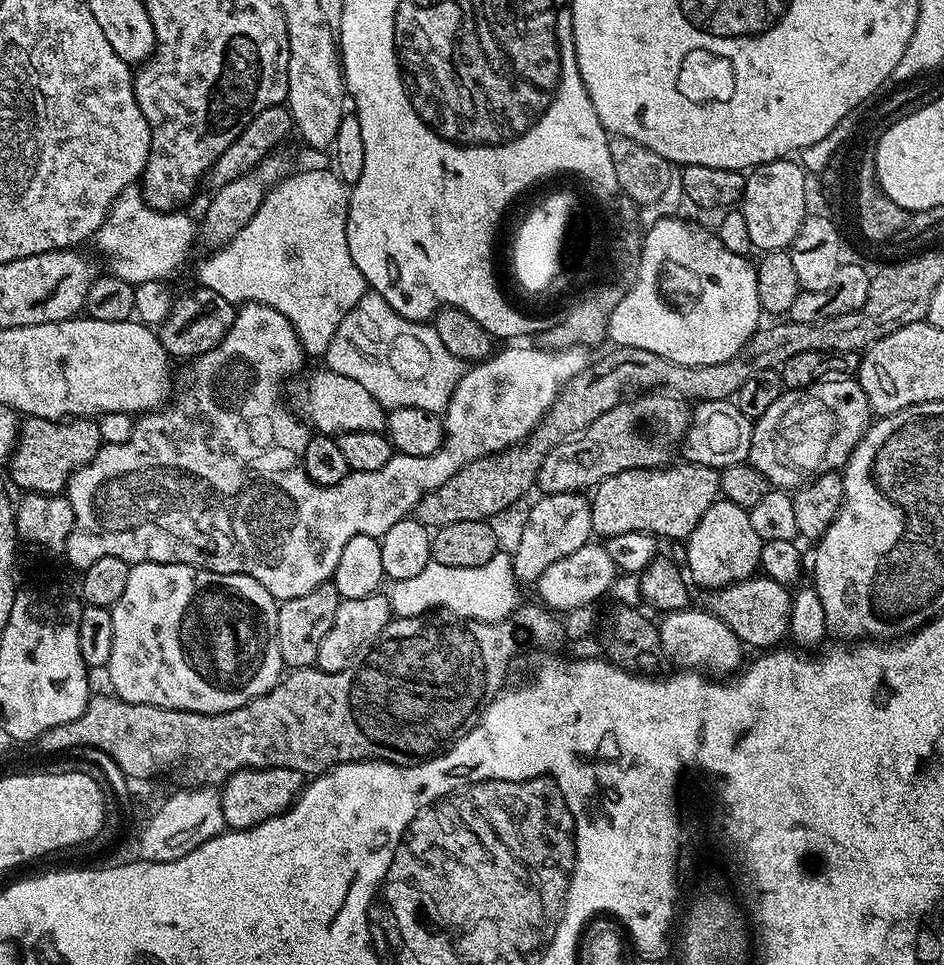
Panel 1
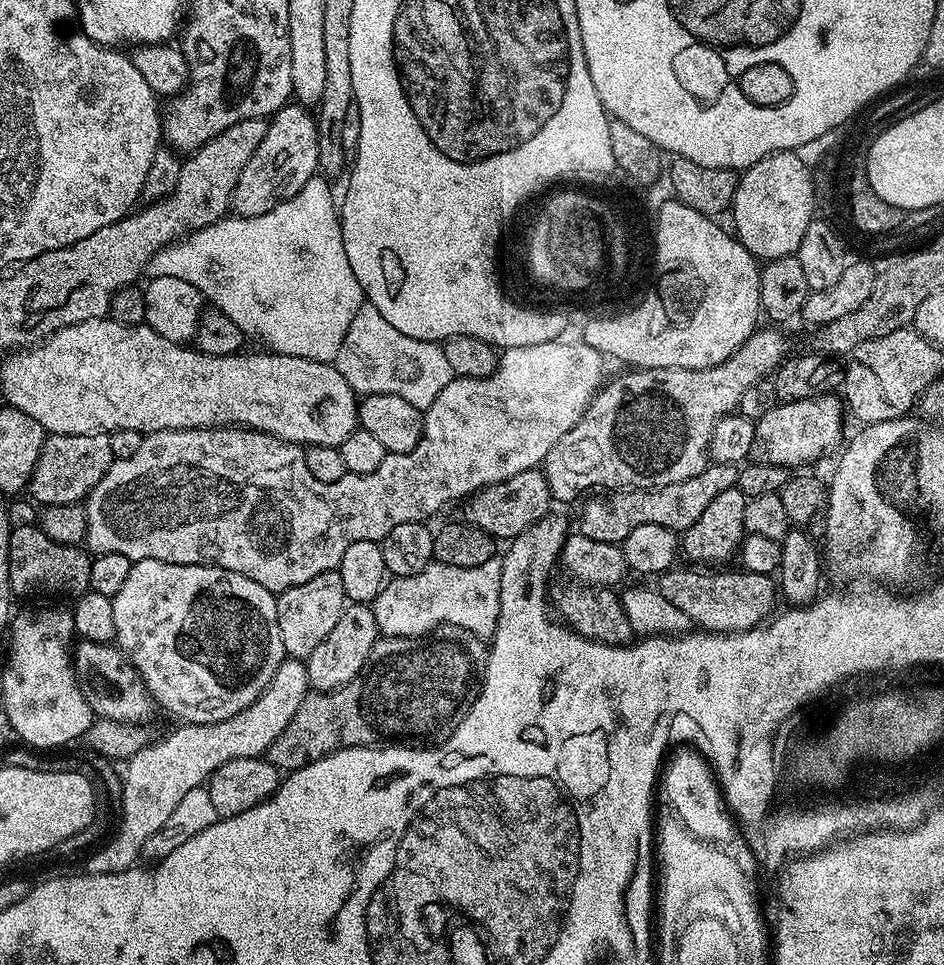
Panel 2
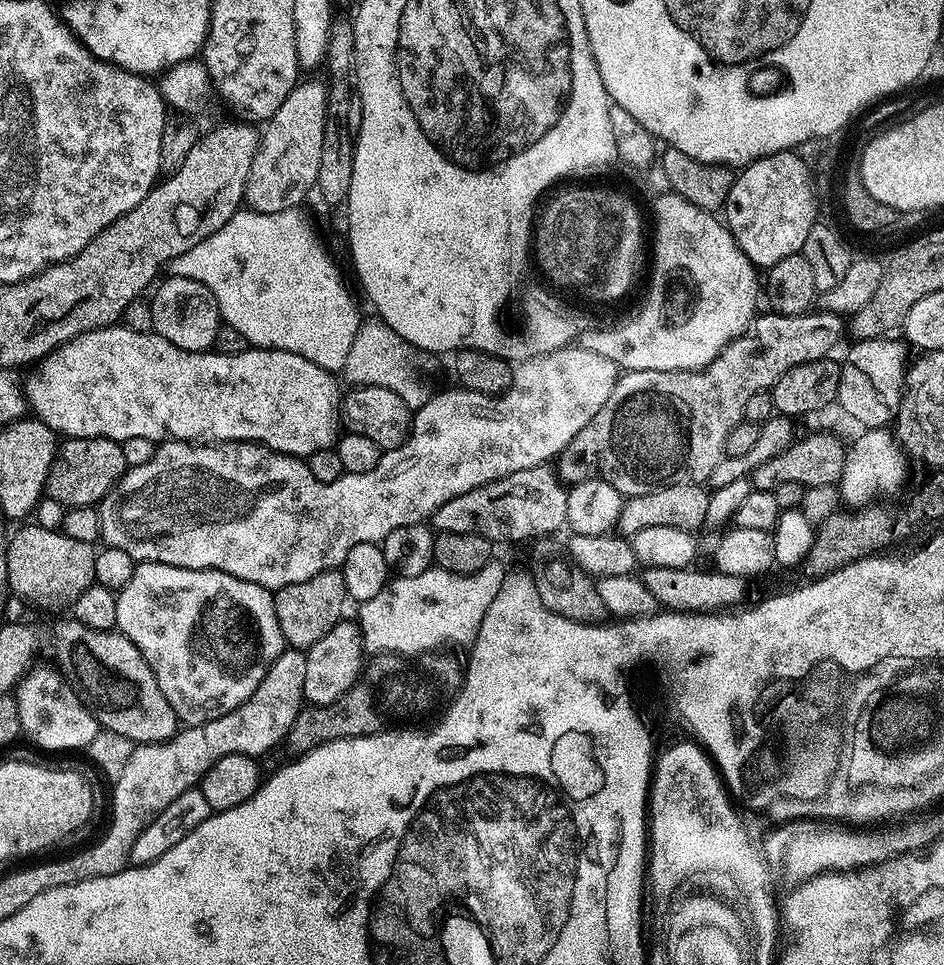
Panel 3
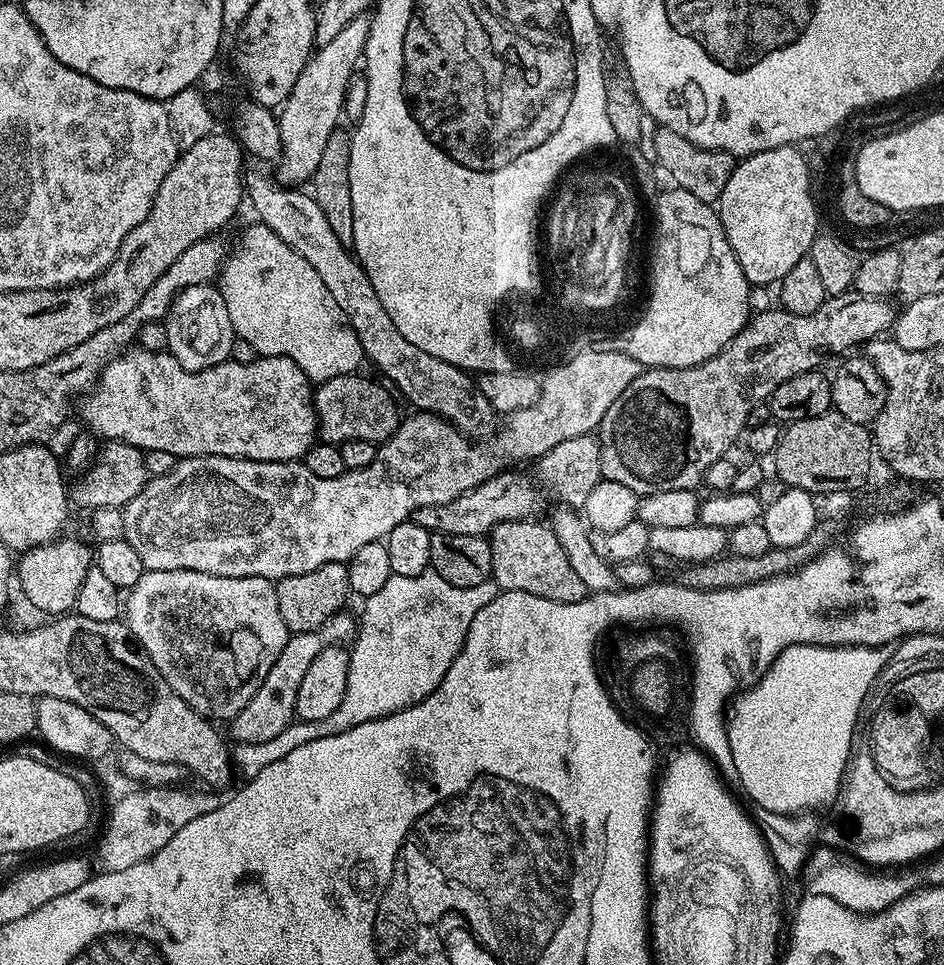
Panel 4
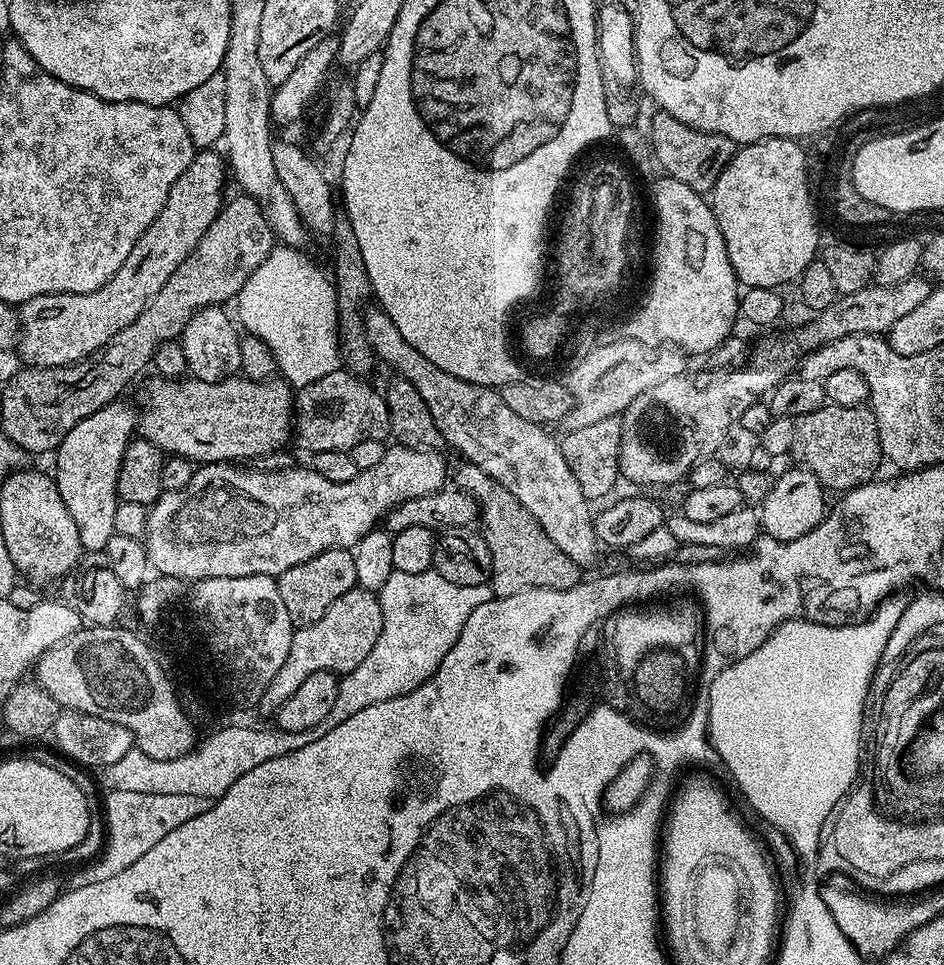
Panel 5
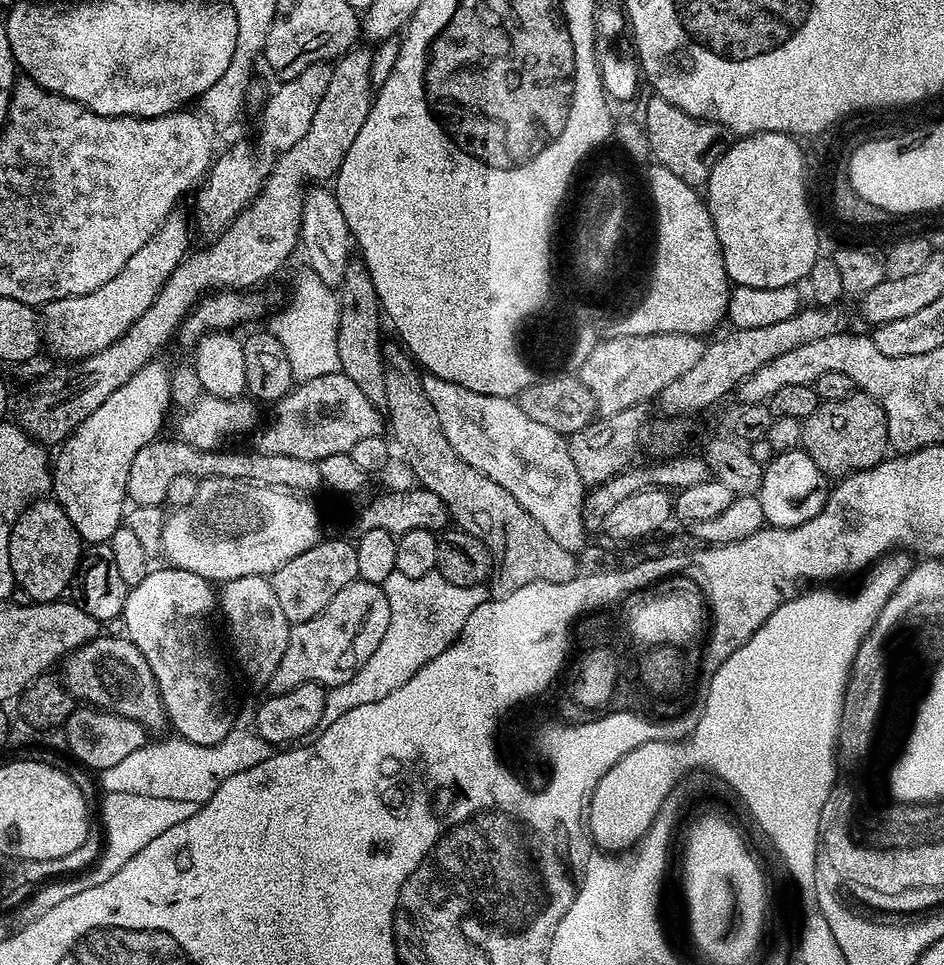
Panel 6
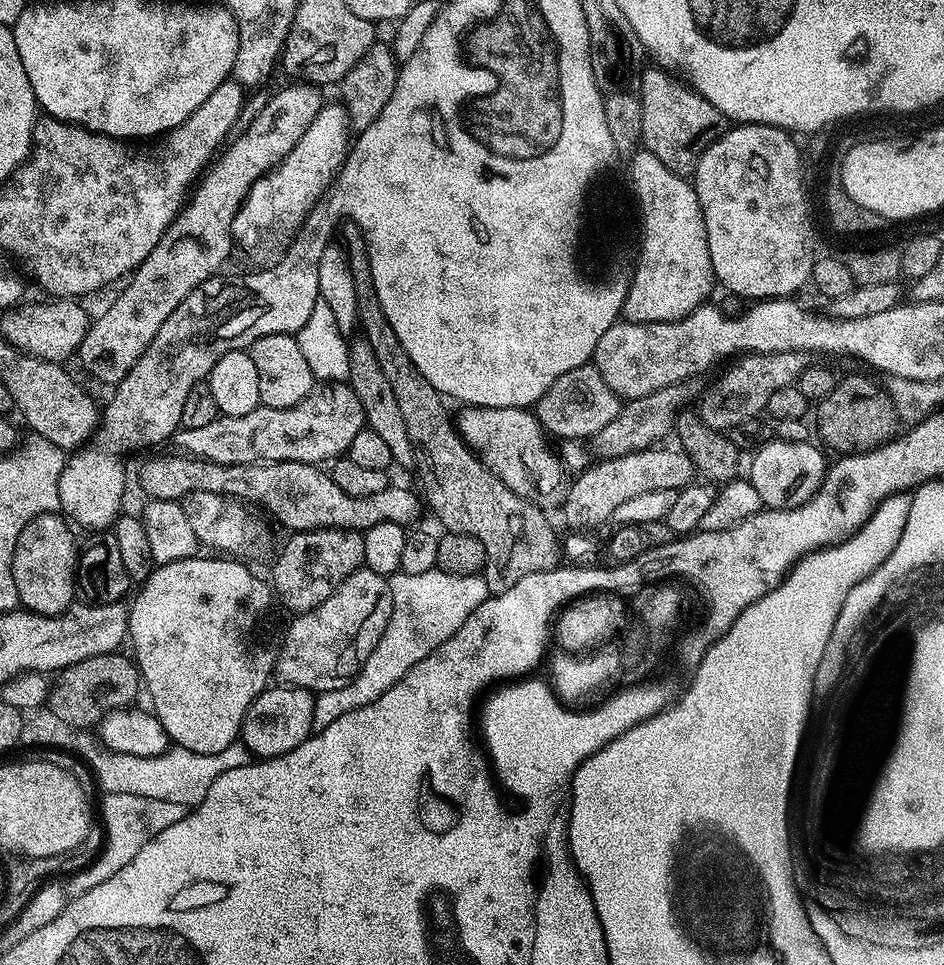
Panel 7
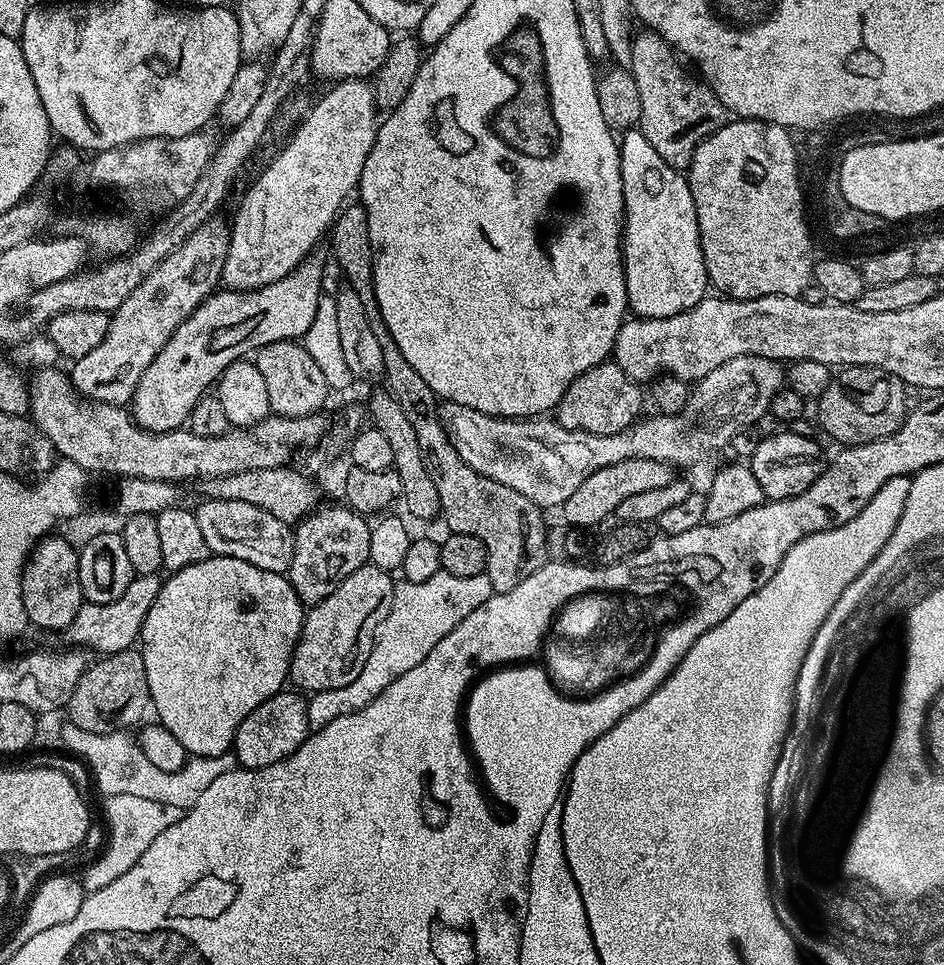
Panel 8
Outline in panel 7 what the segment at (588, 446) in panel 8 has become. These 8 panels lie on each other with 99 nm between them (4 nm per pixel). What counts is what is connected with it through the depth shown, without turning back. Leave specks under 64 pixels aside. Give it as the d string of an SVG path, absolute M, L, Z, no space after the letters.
M761 352L744 354L740 361L709 390L700 404L699 419L706 426L727 430L754 420L768 407L770 394L782 390L782 386L796 383L802 370L809 366L810 356L807 352Z

